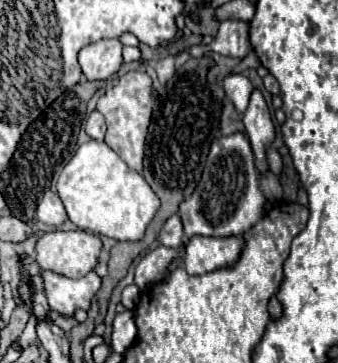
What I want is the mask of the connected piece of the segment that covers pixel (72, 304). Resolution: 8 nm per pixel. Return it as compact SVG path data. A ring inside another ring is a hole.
M41 270L49 313L73 317L77 309L89 309L91 299L101 287L101 277L91 271L81 279L71 279L51 271Z

